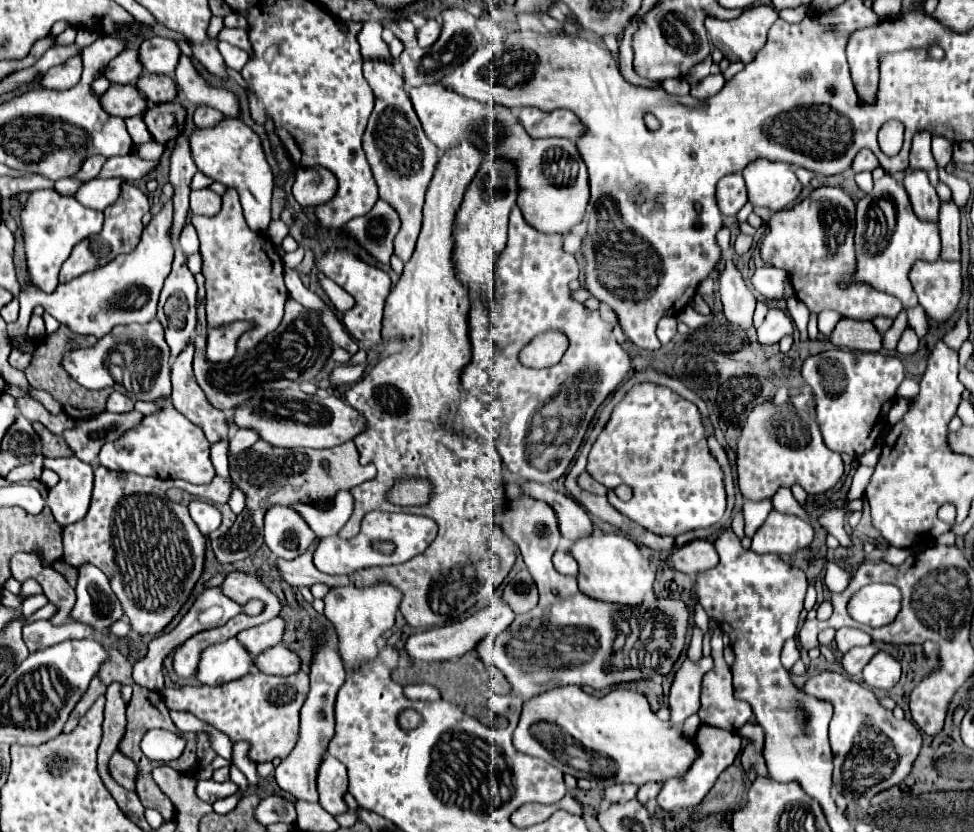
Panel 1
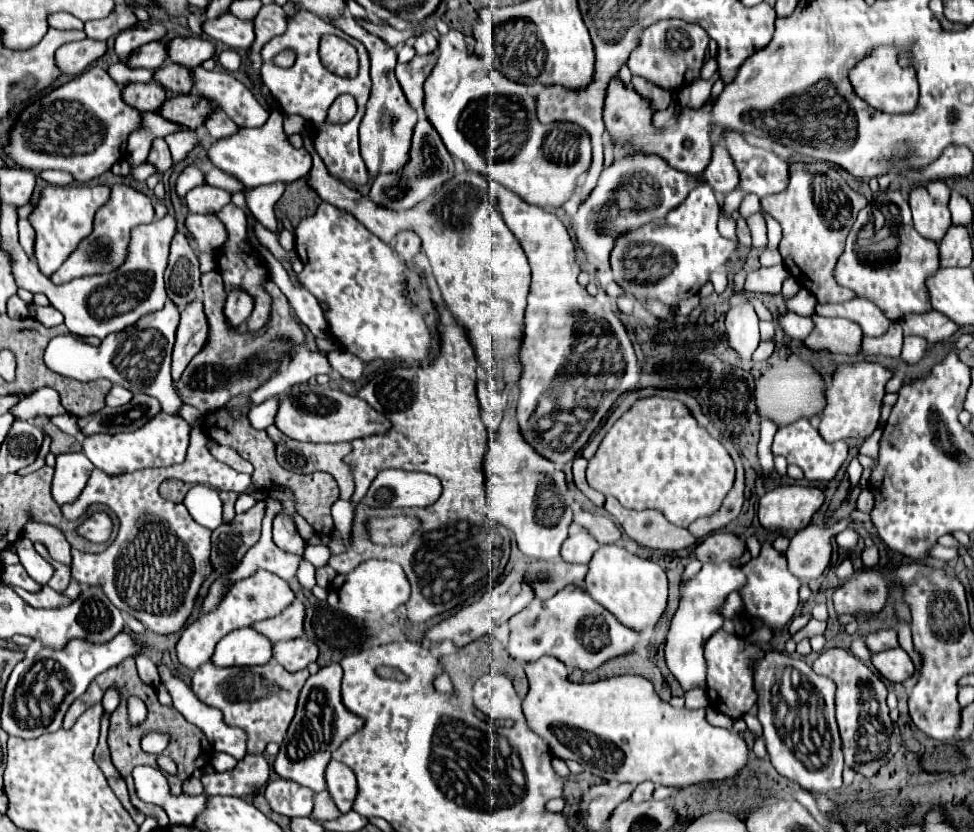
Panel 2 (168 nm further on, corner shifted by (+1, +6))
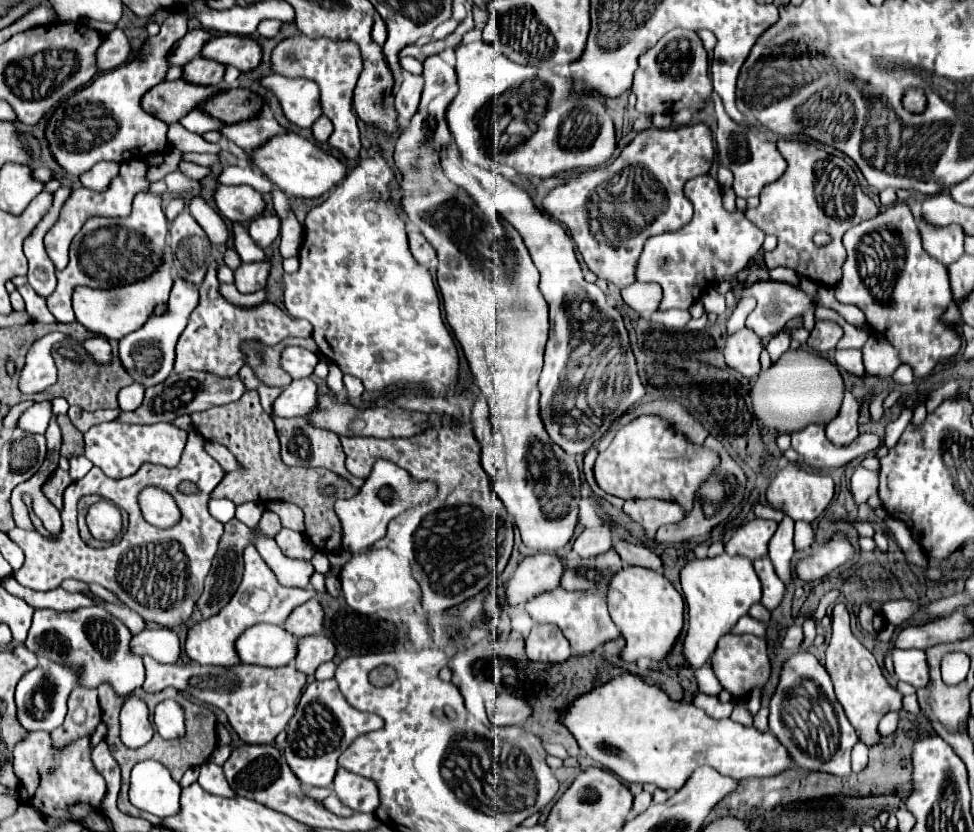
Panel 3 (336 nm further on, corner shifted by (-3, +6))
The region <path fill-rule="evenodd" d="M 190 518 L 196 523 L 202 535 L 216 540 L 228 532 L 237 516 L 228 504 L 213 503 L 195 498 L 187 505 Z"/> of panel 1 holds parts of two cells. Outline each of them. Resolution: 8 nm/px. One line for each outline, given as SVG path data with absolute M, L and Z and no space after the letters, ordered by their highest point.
M195 498L187 506L190 518L196 523L202 535L208 537L209 534L220 528L222 523L221 511L216 508L215 503Z
M215 503L216 508L221 511L222 523L220 528L216 529L212 534L209 534L210 540L216 540L228 532L228 529L234 525L237 516L232 512L232 508L228 504Z

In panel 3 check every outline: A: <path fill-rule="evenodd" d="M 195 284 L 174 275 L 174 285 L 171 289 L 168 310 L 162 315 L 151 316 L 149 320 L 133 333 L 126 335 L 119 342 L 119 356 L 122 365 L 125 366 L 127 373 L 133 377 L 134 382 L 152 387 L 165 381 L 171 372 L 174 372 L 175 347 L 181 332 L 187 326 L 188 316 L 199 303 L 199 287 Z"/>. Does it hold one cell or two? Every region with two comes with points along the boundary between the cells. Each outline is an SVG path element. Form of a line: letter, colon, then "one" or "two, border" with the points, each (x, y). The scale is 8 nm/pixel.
A: one

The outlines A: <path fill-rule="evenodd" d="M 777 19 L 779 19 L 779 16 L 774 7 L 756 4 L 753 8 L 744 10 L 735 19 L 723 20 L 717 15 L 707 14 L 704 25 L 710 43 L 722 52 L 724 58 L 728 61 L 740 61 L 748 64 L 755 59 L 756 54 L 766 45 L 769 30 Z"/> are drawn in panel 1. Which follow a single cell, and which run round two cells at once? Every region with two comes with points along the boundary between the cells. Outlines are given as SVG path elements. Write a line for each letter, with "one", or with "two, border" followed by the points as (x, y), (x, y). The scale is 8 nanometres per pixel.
A: one

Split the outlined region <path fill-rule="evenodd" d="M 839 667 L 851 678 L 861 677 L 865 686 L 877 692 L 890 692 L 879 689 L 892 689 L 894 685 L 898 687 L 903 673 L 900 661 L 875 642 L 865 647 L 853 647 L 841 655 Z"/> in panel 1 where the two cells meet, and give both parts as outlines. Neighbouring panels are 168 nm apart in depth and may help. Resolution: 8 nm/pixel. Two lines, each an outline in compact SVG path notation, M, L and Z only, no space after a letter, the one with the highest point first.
M872 642L865 647L853 647L841 655L840 669L851 678L860 679L864 666L882 649L878 643Z
M881 649L877 655L874 655L872 659L868 662L868 665L864 666L864 670L861 674L861 681L865 686L873 688L877 692L890 692L890 691L879 691L879 689L892 689L898 687L899 680L901 680L901 675L903 673L902 664L896 657Z

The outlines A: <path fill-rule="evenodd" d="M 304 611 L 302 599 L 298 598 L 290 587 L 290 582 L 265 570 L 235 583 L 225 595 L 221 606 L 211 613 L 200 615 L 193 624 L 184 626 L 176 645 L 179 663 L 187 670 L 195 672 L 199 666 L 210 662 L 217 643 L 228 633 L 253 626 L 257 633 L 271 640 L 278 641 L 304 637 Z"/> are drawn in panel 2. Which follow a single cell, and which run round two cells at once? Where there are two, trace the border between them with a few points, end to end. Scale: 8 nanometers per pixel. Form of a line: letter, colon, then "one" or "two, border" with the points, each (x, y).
A: two, border (296, 596), (277, 614), (258, 620), (253, 625)

